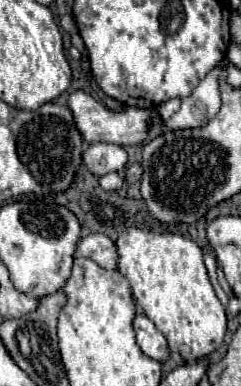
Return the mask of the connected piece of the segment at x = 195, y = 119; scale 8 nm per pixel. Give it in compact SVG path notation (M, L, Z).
M215 67L195 87L195 91L187 99L183 99L181 109L169 121L165 121L165 125L169 129L203 127L203 125L207 125L207 121L211 121L211 117L215 117L215 113L221 107L221 93L219 93L217 73L219 73L219 67Z

